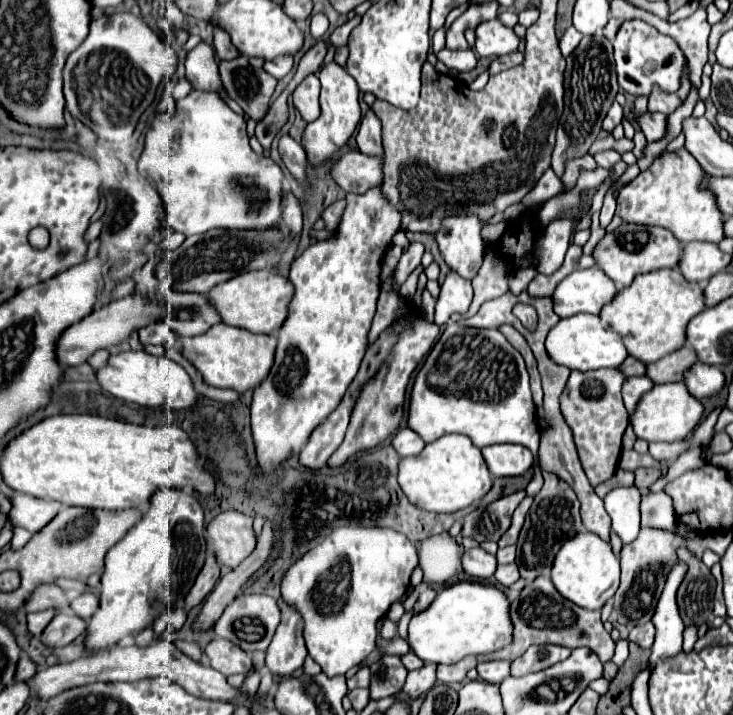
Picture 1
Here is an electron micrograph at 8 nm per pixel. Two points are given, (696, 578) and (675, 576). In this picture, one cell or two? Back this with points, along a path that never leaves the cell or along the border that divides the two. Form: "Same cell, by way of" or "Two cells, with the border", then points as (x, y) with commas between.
Two cells, with the border (677, 559), (683, 560), (688, 565), (688, 573), (686, 574), (684, 581), (680, 584), (680, 587), (677, 591), (677, 605), (685, 627)

